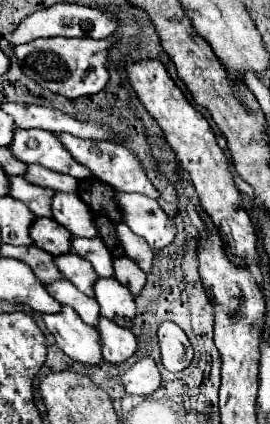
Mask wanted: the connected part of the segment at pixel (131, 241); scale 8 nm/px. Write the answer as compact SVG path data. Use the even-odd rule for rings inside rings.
M122 223L116 225L116 235L118 235L118 239L126 251L126 257L130 257L142 271L148 273L152 267L152 249L146 245L146 241L142 241L142 237L134 235Z

